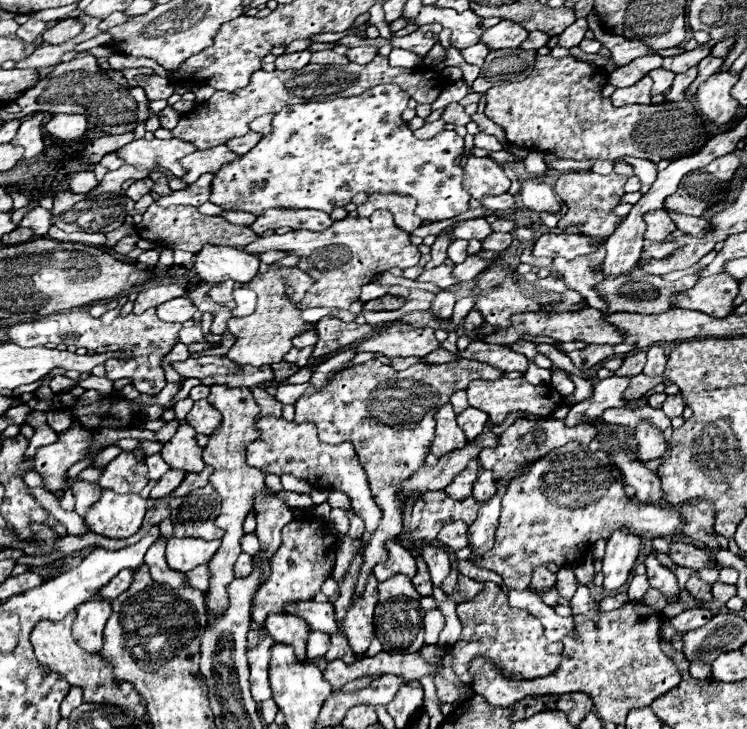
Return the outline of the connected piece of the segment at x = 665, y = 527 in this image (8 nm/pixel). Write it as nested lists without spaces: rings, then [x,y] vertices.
[[[570,441],[564,447],[558,447],[538,459],[528,473],[520,475],[520,479],[514,479],[502,497],[502,511],[500,515],[500,525],[496,531],[496,543],[490,551],[482,555],[470,555],[472,563],[476,567],[488,569],[498,573],[508,589],[528,589],[532,571],[538,565],[546,563],[556,563],[556,565],[573,565],[581,561],[586,556],[583,554],[598,539],[610,539],[614,531],[630,531],[634,535],[647,538],[668,537],[668,539],[682,539],[690,541],[686,537],[680,537],[676,533],[680,525],[680,517],[672,513],[670,509],[662,507],[652,507],[652,505],[638,505],[632,503],[626,493],[624,493],[624,479],[618,467],[614,467],[610,455],[602,449],[592,451],[590,447],[580,445],[578,441]]]

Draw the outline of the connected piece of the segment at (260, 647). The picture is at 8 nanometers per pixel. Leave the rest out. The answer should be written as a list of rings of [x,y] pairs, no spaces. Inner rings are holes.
[[[248,631],[248,663],[250,663],[250,689],[256,703],[272,697],[268,683],[268,665],[270,665],[270,647],[272,637],[268,631]]]

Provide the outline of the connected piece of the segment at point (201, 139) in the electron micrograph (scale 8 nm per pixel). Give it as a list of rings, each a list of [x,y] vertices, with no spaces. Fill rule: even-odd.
[[[376,55],[370,63],[366,65],[356,65],[356,63],[346,63],[342,67],[336,65],[306,65],[296,71],[256,71],[250,77],[250,83],[244,89],[238,91],[216,91],[208,101],[202,105],[194,107],[192,111],[184,113],[178,121],[178,125],[172,129],[172,135],[176,139],[192,141],[198,149],[210,149],[216,145],[222,145],[234,137],[246,135],[246,127],[260,115],[266,113],[278,113],[286,105],[294,103],[310,103],[310,101],[320,101],[320,99],[334,99],[334,97],[352,97],[360,95],[374,85],[380,83],[398,83],[406,93],[410,93],[416,103],[434,103],[440,95],[440,91],[446,85],[446,79],[440,77],[440,73],[420,65],[412,69],[404,67],[390,67],[388,57]]]

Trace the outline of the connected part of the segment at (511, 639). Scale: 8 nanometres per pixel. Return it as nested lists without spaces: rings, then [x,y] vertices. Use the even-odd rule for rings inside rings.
[[[484,583],[484,589],[478,593],[476,599],[460,603],[456,607],[456,615],[464,629],[460,633],[460,639],[450,649],[446,649],[446,653],[454,657],[452,669],[464,685],[472,685],[474,677],[468,669],[472,659],[480,655],[490,657],[504,677],[516,681],[546,677],[560,665],[562,643],[548,643],[540,619],[536,619],[528,611],[510,607],[508,597],[496,583]]]

